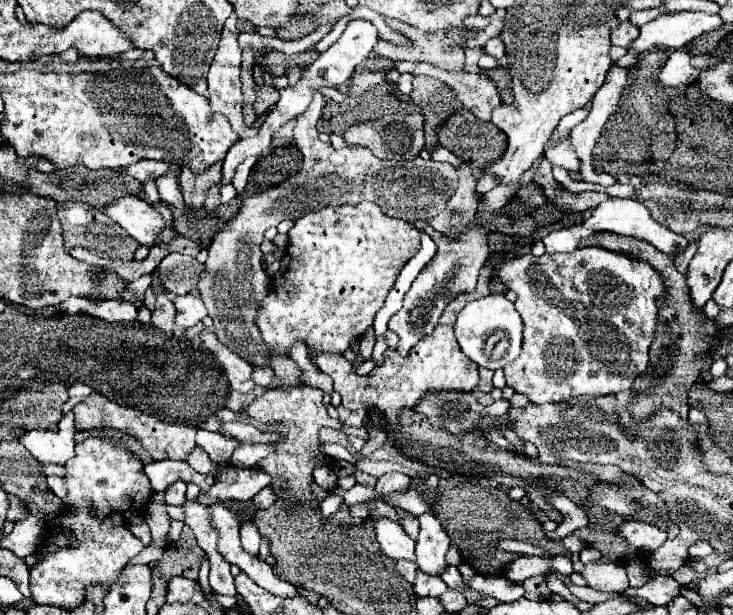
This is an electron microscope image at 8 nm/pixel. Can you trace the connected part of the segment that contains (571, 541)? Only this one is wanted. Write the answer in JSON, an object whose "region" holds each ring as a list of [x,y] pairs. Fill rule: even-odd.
{"region":[[[576,535],[564,537],[562,543],[564,543],[564,547],[566,547],[570,553],[580,553],[580,551],[586,547],[586,543],[584,543],[580,537],[576,537]]]}

